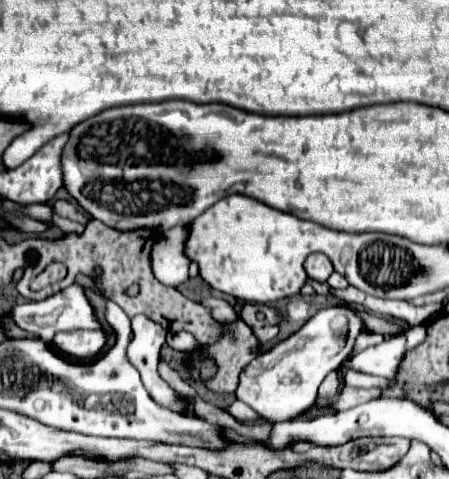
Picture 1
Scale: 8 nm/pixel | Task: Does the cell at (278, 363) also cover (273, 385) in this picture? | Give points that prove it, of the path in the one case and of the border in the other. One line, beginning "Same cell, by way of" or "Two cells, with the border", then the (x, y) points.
Same cell, by way of (273, 374)

